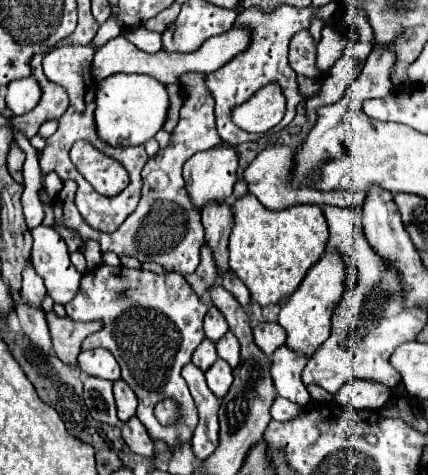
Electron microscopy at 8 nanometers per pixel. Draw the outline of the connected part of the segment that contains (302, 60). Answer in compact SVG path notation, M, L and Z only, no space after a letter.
M300 31L290 39L290 67L308 79L322 79L324 73L316 67L316 41L310 31Z

